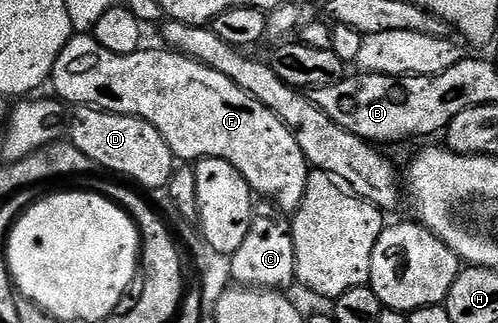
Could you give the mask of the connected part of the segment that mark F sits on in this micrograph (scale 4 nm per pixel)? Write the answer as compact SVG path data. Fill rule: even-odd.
M74 33L73 39L65 45L63 52L59 52L59 56L55 60L55 68L53 69L53 77L51 79L52 93L56 95L62 103L70 104L74 107L79 106L96 106L99 110L106 110L112 114L126 114L127 116L135 116L147 120L147 124L151 124L163 136L163 140L167 140L167 144L171 148L174 159L180 160L185 164L193 164L203 158L222 158L227 160L227 164L231 164L243 176L243 180L247 180L247 184L253 189L254 195L270 198L275 205L278 206L280 213L285 216L296 214L299 204L303 200L303 192L307 188L307 180L311 173L311 167L305 161L303 152L299 148L299 144L295 144L295 136L291 136L289 129L271 113L266 106L259 104L259 100L255 100L247 92L243 92L243 88L239 88L239 84L235 84L231 80L227 80L227 76L223 76L223 72L215 72L215 68L205 66L201 62L196 62L193 58L186 58L183 54L178 54L168 48L160 48L161 50L147 50L140 48L129 55L117 55L115 52L108 51L103 44L96 41L93 36L88 33Z

